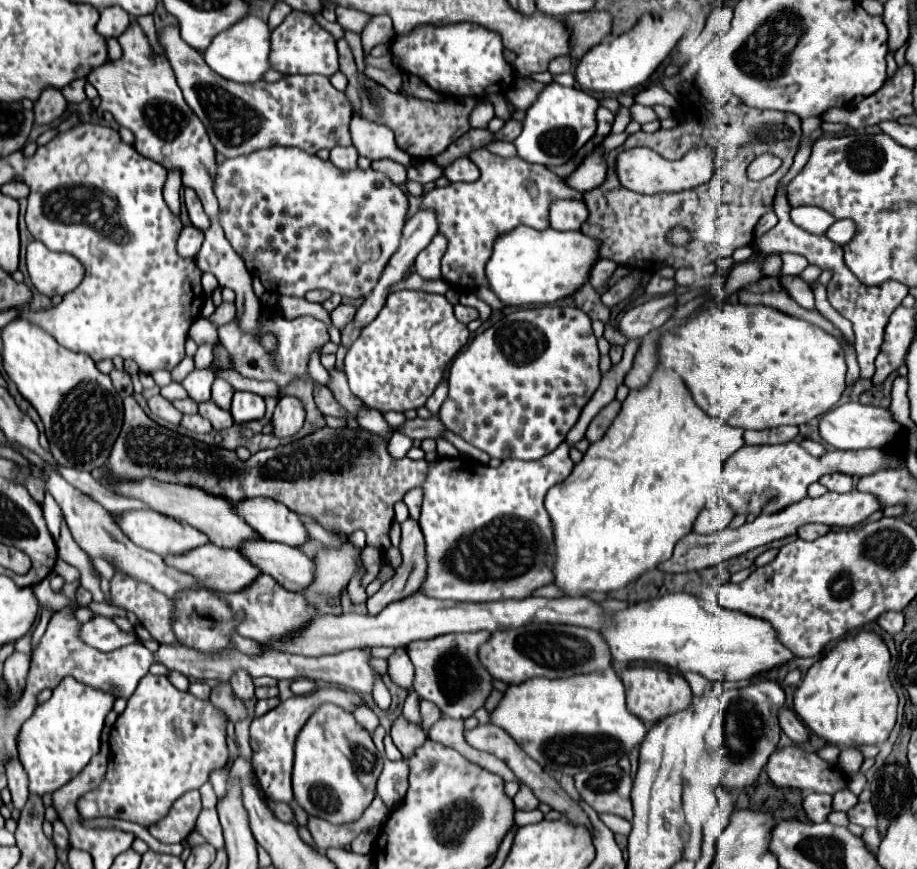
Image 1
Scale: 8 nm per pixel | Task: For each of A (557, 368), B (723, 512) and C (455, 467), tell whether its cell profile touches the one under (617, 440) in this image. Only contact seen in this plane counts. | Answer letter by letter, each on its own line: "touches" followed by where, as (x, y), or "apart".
A: apart
B: touches (695, 517)
C: touches (551, 521)

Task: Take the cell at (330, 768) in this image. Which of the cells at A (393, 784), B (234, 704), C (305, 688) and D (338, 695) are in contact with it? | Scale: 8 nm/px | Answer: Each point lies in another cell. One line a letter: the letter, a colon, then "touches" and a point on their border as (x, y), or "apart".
A: touches (378, 777)
B: apart
C: apart
D: touches (299, 732)

